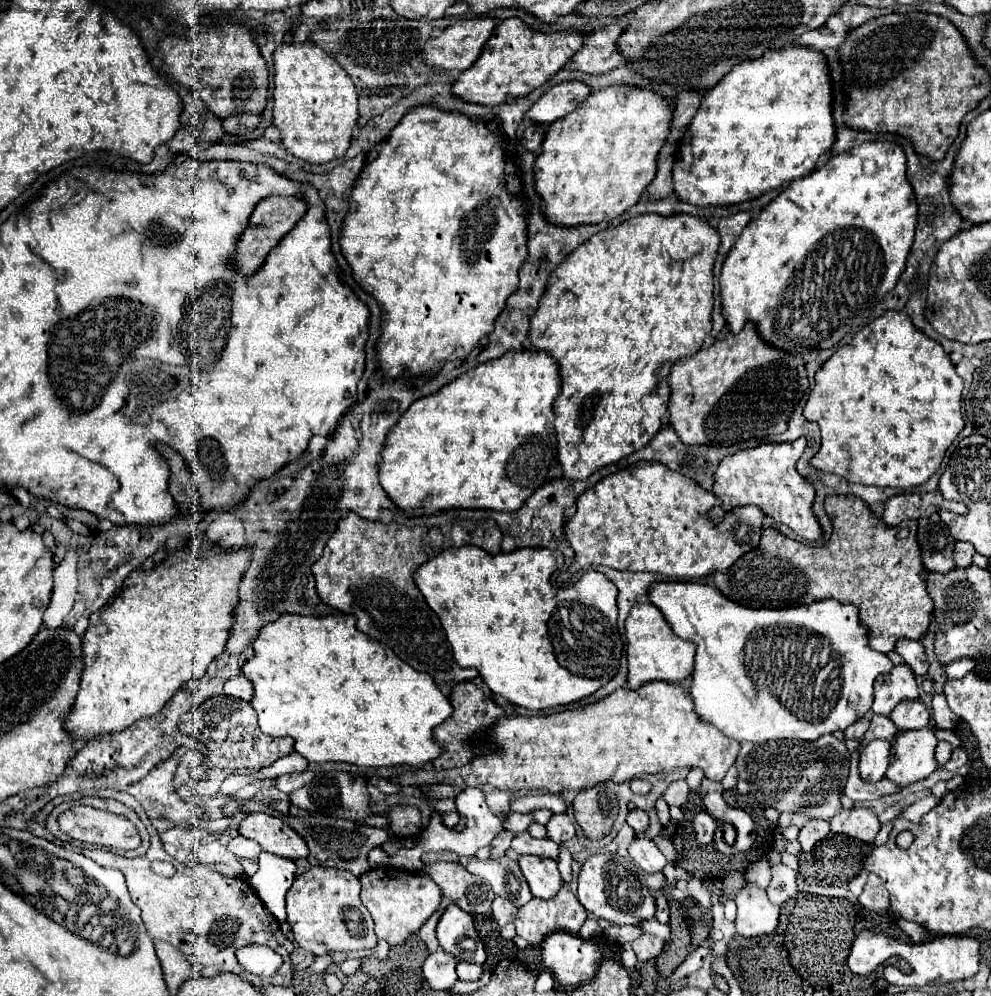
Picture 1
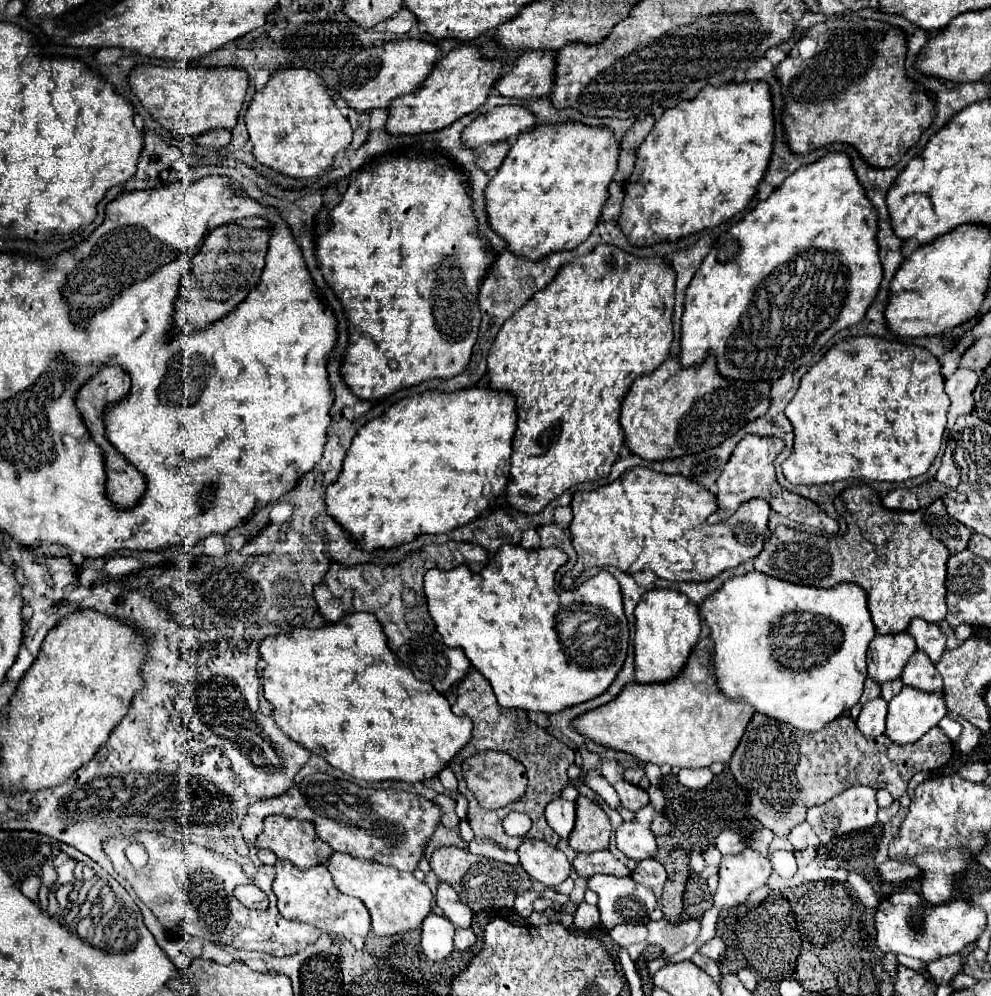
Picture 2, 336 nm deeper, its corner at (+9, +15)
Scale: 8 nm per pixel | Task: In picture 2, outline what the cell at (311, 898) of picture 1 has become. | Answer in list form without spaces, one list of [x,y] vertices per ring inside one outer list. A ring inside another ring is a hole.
[[[277,860],[275,870],[277,870],[277,878],[273,882],[273,892],[277,894],[277,908],[287,920],[293,920],[293,918],[305,920],[307,924],[313,924],[327,934],[345,936],[357,950],[363,948],[363,938],[369,934],[375,935],[372,932],[369,910],[365,908],[365,904],[359,898],[341,894],[335,888],[331,874],[323,864],[309,870],[299,870],[289,860]]]

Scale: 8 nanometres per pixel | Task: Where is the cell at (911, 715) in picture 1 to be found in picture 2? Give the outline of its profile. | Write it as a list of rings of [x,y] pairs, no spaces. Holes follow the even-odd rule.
[[[917,650],[907,666],[903,668],[903,674],[901,674],[901,680],[903,684],[907,686],[915,686],[915,688],[925,688],[925,692],[939,692],[943,688],[943,680],[941,680],[941,674],[939,670],[935,668],[935,664],[927,658],[925,652]]]

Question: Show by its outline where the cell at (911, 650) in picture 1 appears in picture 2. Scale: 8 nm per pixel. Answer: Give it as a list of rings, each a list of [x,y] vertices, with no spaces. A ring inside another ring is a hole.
[[[915,618],[907,632],[915,638],[919,650],[927,652],[933,662],[939,662],[939,658],[945,652],[945,644],[947,644],[947,636],[941,632],[939,624],[927,622],[923,618]]]

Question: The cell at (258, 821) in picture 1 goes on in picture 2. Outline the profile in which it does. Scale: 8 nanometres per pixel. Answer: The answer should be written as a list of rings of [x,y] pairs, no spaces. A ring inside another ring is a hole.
[[[267,816],[265,830],[257,838],[255,846],[263,848],[263,850],[271,850],[279,860],[289,860],[291,864],[295,864],[297,868],[303,868],[303,870],[325,864],[333,852],[333,848],[329,844],[319,840],[319,836],[315,834],[315,826],[311,822],[299,822],[299,820],[287,818],[287,816]]]

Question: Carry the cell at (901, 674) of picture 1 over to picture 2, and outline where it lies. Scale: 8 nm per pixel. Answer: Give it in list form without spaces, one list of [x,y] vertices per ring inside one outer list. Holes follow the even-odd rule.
[[[877,634],[869,644],[867,666],[869,676],[875,678],[879,684],[895,680],[901,676],[907,660],[917,650],[915,640],[911,634]]]

